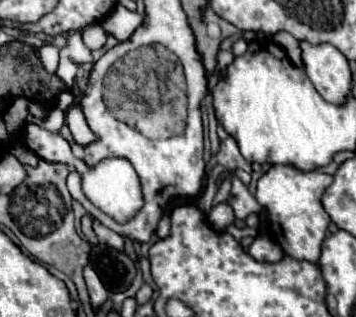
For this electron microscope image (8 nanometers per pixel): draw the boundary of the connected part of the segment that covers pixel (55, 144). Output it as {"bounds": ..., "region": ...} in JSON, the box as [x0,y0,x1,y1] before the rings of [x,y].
{"bounds":[23,109,75,163],"region":[[[59,109],[53,111],[49,121],[43,121],[43,125],[27,125],[23,131],[23,141],[29,149],[33,149],[39,157],[53,161],[53,163],[73,163],[75,157],[71,153],[69,143],[57,133],[63,119]]]}

